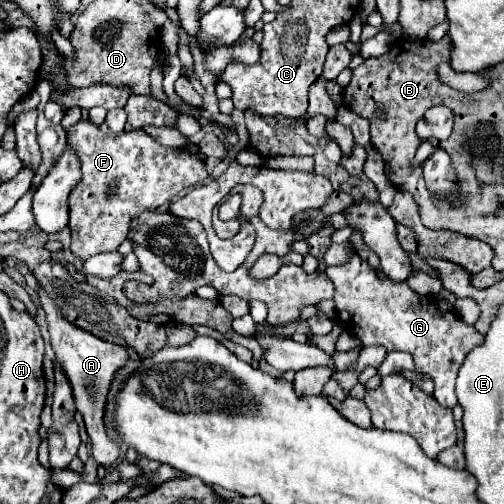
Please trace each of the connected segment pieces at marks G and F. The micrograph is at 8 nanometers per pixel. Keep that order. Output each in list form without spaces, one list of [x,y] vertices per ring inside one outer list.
[[[354,254],[346,264],[328,266],[326,276],[332,280],[336,288],[334,302],[344,328],[358,336],[364,342],[364,346],[378,344],[384,346],[388,352],[410,352],[416,360],[416,370],[428,374],[434,380],[434,398],[442,406],[454,408],[454,382],[458,370],[468,352],[476,344],[484,342],[484,336],[480,336],[474,326],[464,324],[454,312],[440,314],[432,298],[412,292],[406,282],[378,278],[370,264],[364,262],[358,254]]]
[[[80,120],[68,132],[68,142],[82,164],[82,182],[70,196],[72,254],[86,262],[100,252],[116,250],[130,232],[132,218],[144,210],[156,210],[182,190],[208,178],[204,162],[186,148],[166,148],[144,130],[130,130],[122,136],[108,136],[90,120]]]

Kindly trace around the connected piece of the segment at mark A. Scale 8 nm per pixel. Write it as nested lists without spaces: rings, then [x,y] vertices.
[[[38,286],[38,300],[40,300],[40,306],[46,312],[46,318],[48,318],[48,330],[50,330],[50,336],[52,336],[52,348],[54,348],[54,354],[56,354],[56,362],[60,364],[60,370],[68,378],[76,410],[84,418],[86,432],[88,432],[90,442],[92,442],[92,458],[100,466],[110,468],[120,458],[120,444],[116,444],[106,434],[106,428],[104,428],[104,408],[106,408],[106,400],[108,400],[108,390],[110,390],[112,378],[114,378],[116,370],[126,364],[128,352],[124,348],[120,348],[118,344],[104,342],[98,336],[94,336],[94,334],[74,326],[72,322],[68,322],[62,316],[60,308],[54,304],[54,300],[42,290],[42,286]]]

